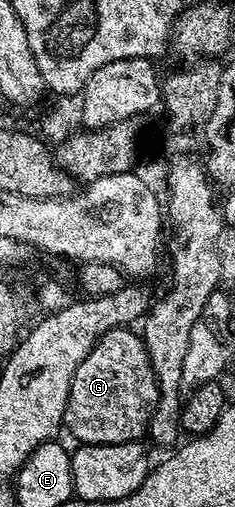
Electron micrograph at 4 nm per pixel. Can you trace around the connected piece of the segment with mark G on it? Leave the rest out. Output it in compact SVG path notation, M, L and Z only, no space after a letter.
M121 328L106 332L96 342L95 348L78 364L78 372L74 372L74 380L70 384L68 403L64 413L64 426L80 444L89 446L105 446L106 444L122 444L143 439L148 433L148 419L160 399L156 388L156 377L150 364L150 356L144 347L144 339L135 329Z

